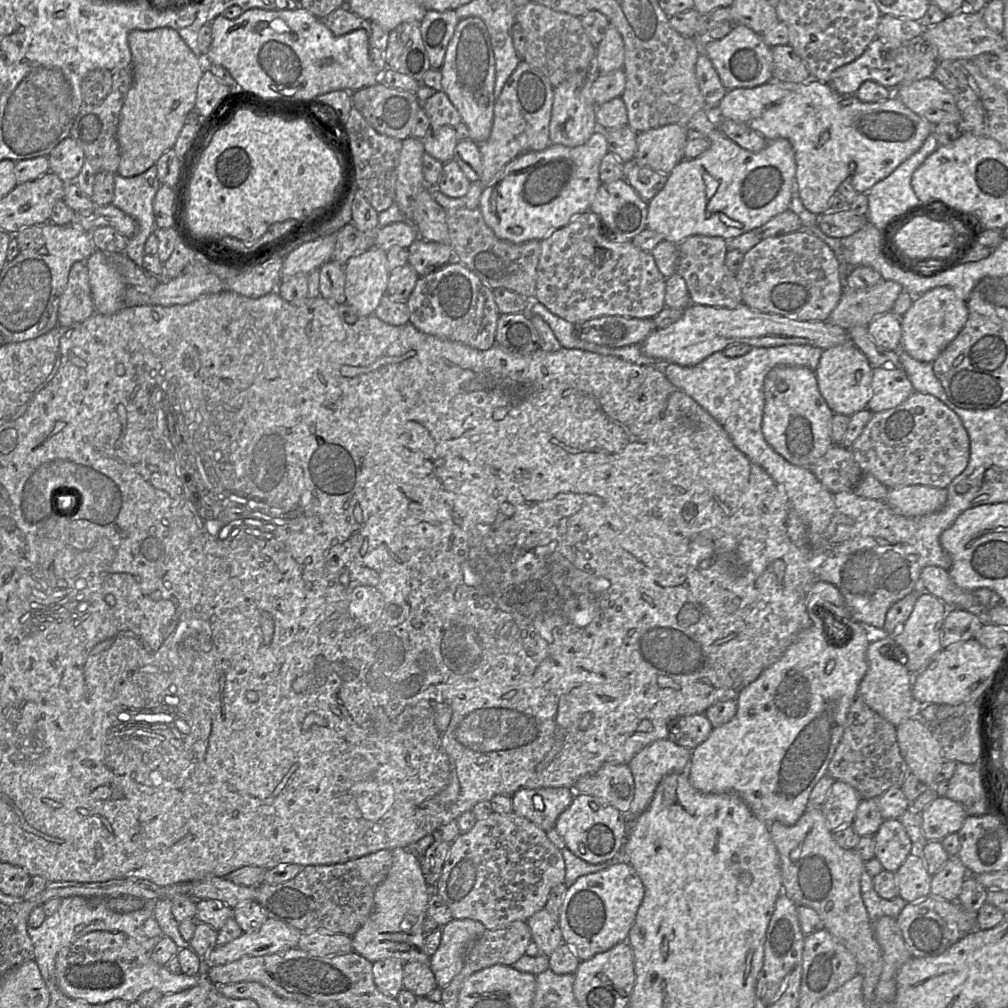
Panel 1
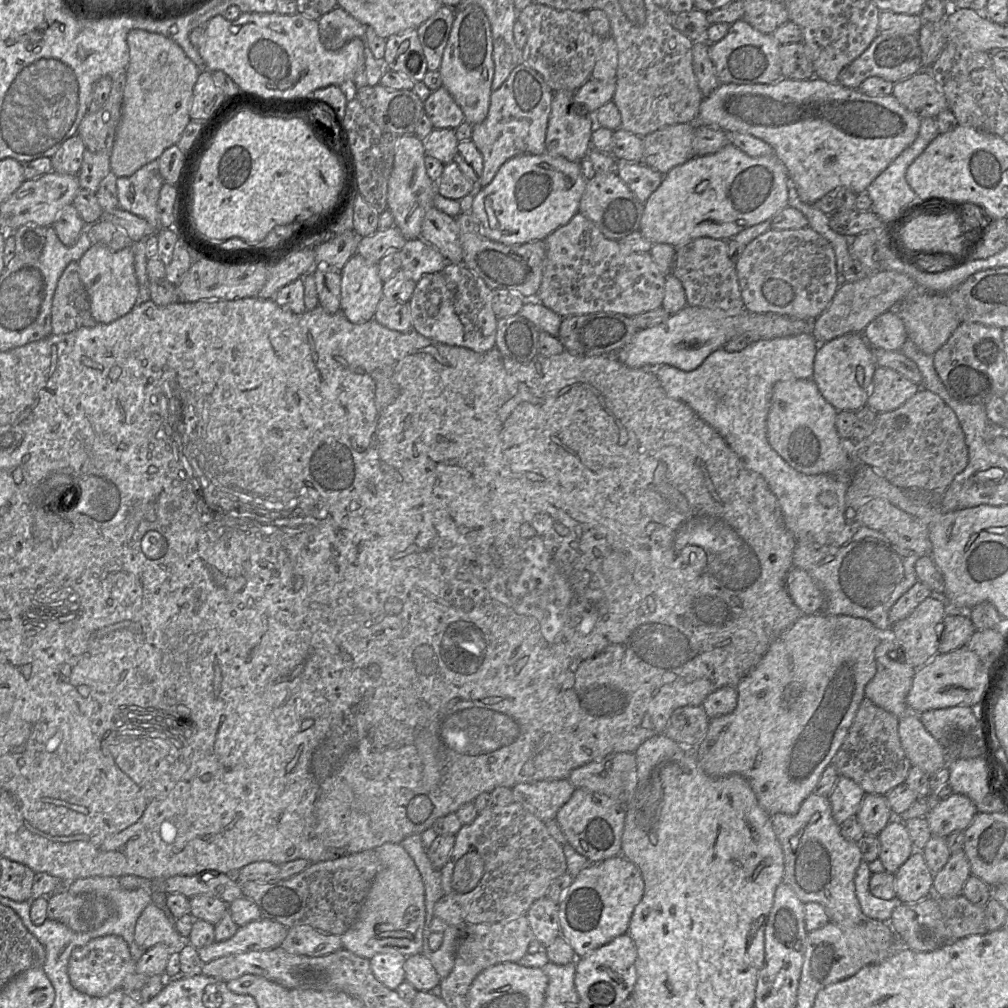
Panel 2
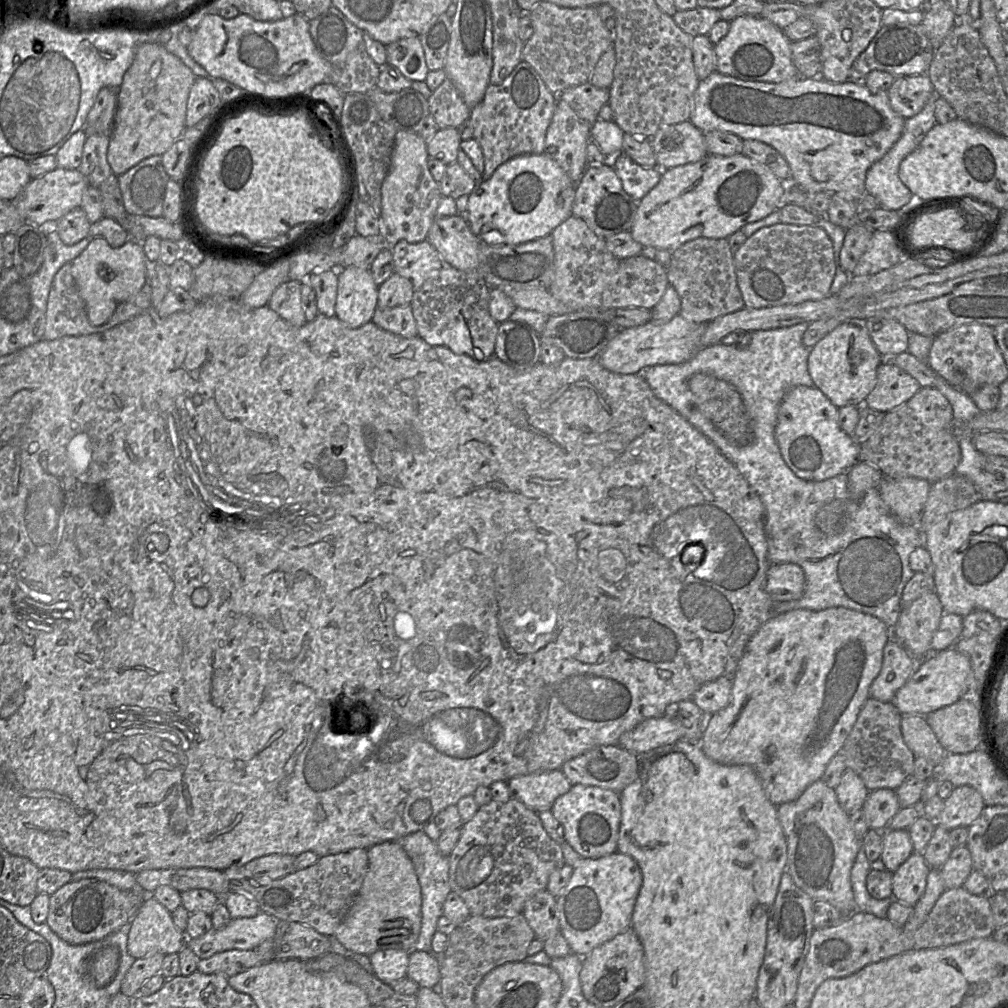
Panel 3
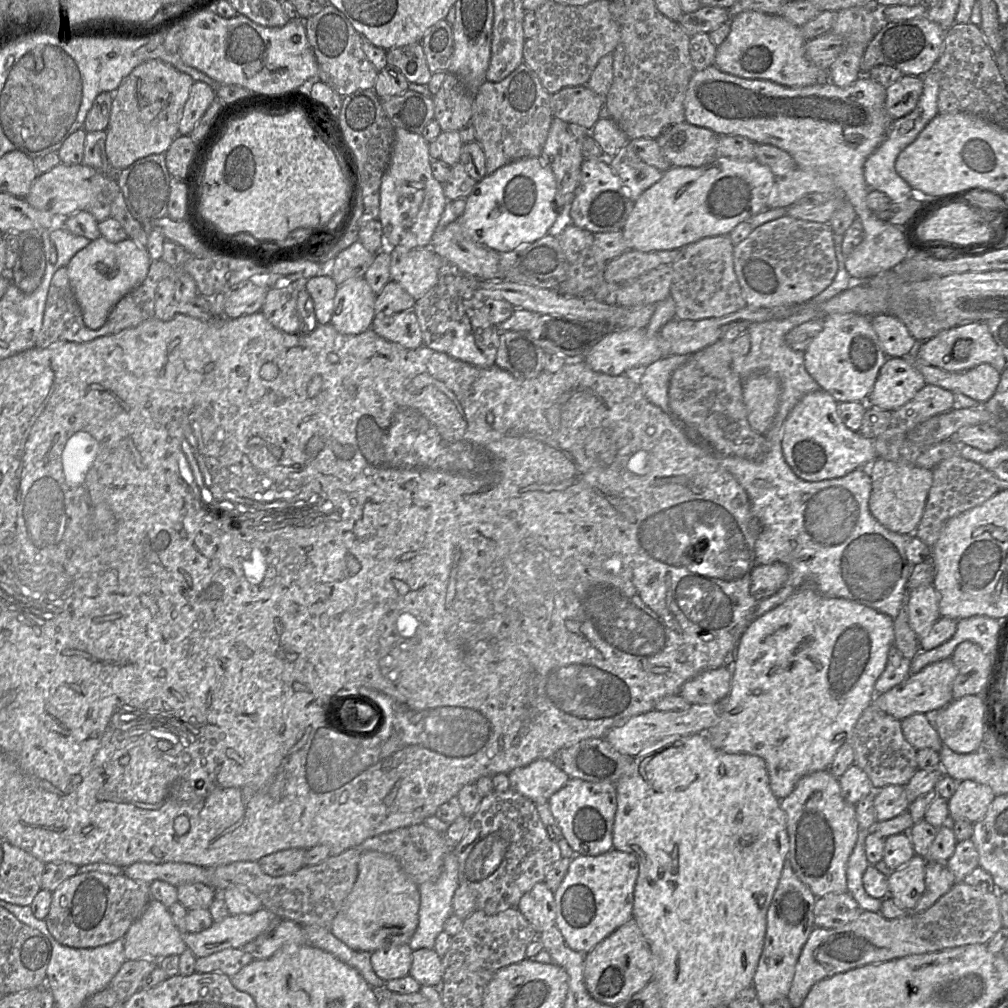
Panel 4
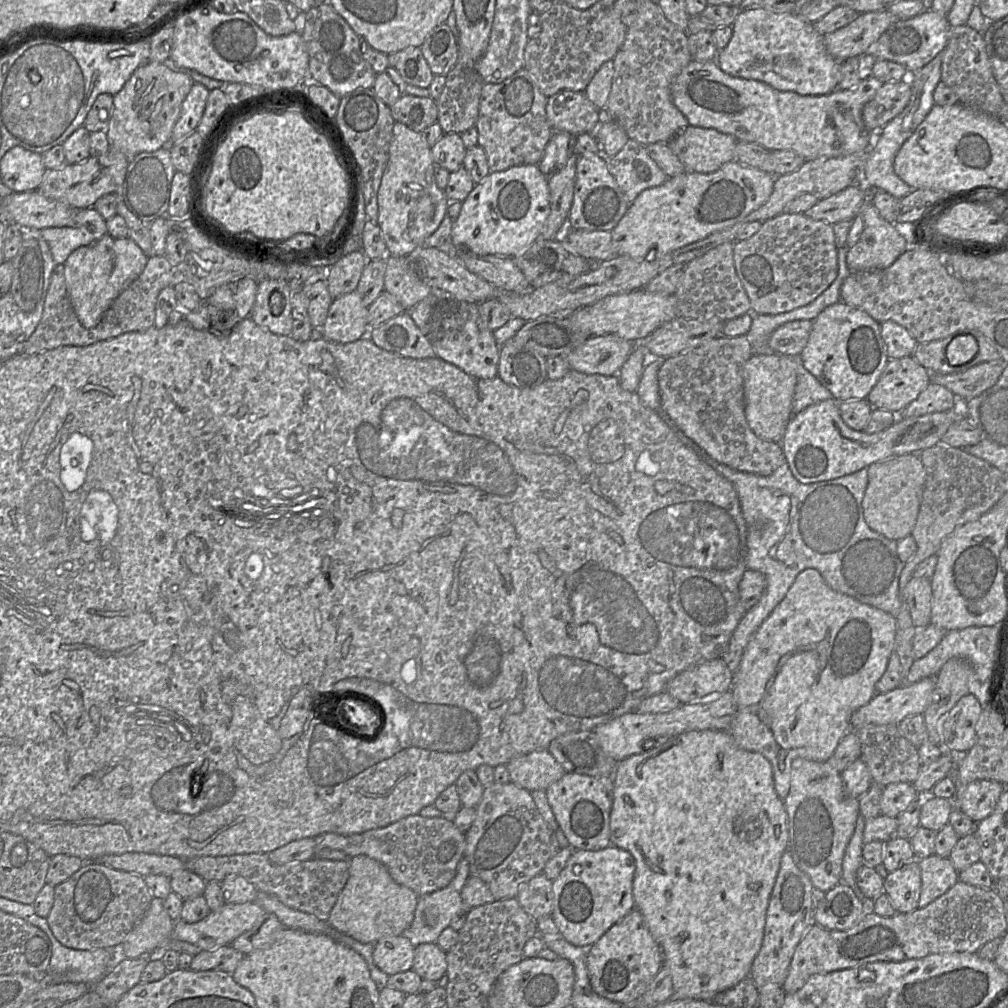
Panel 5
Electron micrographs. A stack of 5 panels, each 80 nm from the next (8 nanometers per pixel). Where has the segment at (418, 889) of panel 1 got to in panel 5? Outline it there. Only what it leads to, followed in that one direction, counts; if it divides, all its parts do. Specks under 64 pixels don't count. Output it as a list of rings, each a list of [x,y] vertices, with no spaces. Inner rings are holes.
[[[365,855],[349,858],[349,878],[333,906],[328,923],[361,943],[374,944],[384,936],[398,936],[411,925],[418,895],[396,883],[387,868]]]

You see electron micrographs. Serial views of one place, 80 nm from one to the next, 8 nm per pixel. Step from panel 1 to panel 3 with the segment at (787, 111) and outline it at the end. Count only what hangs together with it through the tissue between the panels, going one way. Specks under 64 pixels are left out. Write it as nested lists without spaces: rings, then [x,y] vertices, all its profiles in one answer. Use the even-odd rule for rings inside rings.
[[[717,71],[712,72],[708,77],[699,81],[694,95],[693,110],[689,121],[704,133],[713,130],[730,132],[734,133],[742,140],[758,140],[772,146],[787,160],[791,169],[791,182],[801,187],[810,195],[818,192],[838,193],[842,197],[855,201],[859,201],[866,193],[865,178],[867,170],[875,162],[880,160],[897,142],[902,134],[905,123],[905,119],[892,109],[887,91],[873,93],[862,82],[846,81],[843,83],[832,83],[821,77],[797,77],[780,83],[745,81],[721,74]]]

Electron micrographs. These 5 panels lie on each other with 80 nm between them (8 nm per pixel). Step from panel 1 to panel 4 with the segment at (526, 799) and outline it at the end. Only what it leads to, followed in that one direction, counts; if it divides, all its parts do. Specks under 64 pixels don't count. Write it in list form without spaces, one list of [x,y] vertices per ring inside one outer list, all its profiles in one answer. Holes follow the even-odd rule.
[[[537,759],[508,774],[510,788],[535,804],[548,802],[549,797],[562,788],[570,778],[551,759]]]

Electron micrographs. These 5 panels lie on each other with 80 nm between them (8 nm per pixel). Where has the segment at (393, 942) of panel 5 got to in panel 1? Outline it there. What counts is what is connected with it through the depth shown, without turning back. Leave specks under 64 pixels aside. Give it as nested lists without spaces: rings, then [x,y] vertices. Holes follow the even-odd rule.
[[[389,957],[372,963],[376,987],[385,995],[397,998],[403,987],[403,966],[398,958]]]

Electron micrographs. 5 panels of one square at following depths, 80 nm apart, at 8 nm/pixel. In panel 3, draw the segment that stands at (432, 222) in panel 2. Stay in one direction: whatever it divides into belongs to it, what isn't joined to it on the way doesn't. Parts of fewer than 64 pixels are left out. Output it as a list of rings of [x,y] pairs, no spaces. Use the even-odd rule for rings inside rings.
[[[465,215],[436,216],[427,240],[437,250],[445,265],[462,271],[476,271],[479,265],[479,238],[471,231]]]

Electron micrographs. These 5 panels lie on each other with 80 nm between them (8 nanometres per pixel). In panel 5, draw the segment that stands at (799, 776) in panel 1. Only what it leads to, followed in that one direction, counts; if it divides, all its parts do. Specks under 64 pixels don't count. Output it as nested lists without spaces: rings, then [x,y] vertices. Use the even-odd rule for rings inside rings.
[[[814,568],[805,569],[795,579],[786,596],[772,610],[749,640],[738,669],[733,675],[731,691],[736,703],[735,717],[727,730],[736,745],[744,750],[761,753],[771,764],[774,787],[784,800],[790,790],[792,762],[804,758],[815,762],[826,762],[833,756],[842,738],[852,731],[850,717],[858,708],[868,704],[875,696],[875,685],[884,674],[891,653],[895,651],[896,618],[889,613],[864,604],[855,598],[833,590]]]

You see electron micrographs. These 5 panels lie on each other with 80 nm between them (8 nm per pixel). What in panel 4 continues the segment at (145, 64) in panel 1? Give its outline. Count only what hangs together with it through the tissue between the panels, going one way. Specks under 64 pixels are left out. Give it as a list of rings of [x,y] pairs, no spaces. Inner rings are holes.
[[[148,60],[135,67],[113,93],[106,128],[106,154],[113,170],[122,171],[137,160],[165,153],[179,135],[179,121],[194,80],[161,60]]]

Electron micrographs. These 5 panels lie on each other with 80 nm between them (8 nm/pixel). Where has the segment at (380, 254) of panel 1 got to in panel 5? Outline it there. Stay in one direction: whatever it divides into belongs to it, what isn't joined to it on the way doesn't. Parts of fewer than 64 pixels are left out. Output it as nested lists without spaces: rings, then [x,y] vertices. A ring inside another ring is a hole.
[[[355,290],[332,301],[324,325],[316,334],[328,341],[346,344],[366,336],[368,331],[368,307]]]

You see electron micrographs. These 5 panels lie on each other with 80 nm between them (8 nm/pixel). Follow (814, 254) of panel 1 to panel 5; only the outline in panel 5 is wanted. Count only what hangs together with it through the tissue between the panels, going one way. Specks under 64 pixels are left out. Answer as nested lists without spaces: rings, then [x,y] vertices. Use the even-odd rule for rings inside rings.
[[[783,212],[766,220],[753,236],[733,243],[733,258],[753,314],[778,314],[805,306],[825,291],[838,273],[833,226],[803,213]]]

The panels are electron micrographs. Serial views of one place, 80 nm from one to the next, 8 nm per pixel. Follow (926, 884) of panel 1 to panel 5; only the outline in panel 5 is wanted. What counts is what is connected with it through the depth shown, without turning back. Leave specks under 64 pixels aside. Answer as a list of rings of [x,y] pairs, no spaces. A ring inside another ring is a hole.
[[[912,859],[884,879],[886,893],[897,913],[908,913],[918,908],[921,893],[919,860]]]

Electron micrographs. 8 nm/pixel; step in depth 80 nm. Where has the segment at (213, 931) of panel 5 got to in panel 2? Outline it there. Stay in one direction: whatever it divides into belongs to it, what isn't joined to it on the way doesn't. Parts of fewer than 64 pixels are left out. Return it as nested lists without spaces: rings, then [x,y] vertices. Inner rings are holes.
[[[260,918],[238,927],[229,939],[197,949],[197,954],[205,964],[214,959],[250,951],[275,949],[281,946],[288,928],[277,921]]]

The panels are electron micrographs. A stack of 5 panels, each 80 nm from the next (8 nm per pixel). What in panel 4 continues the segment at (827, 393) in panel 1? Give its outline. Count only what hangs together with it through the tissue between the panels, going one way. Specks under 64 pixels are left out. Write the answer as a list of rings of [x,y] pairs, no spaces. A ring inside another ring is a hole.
[[[831,314],[823,317],[822,331],[804,351],[806,371],[838,403],[866,402],[880,369],[888,358],[872,328],[870,317],[859,314]]]

